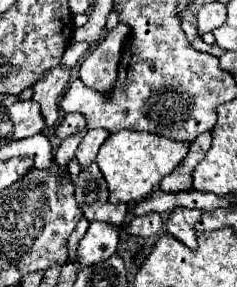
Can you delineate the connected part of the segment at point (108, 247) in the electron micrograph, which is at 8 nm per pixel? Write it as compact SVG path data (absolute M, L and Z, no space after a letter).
M90 222L90 228L78 246L76 260L80 262L80 266L90 266L100 260L108 260L116 252L118 232L120 226Z

